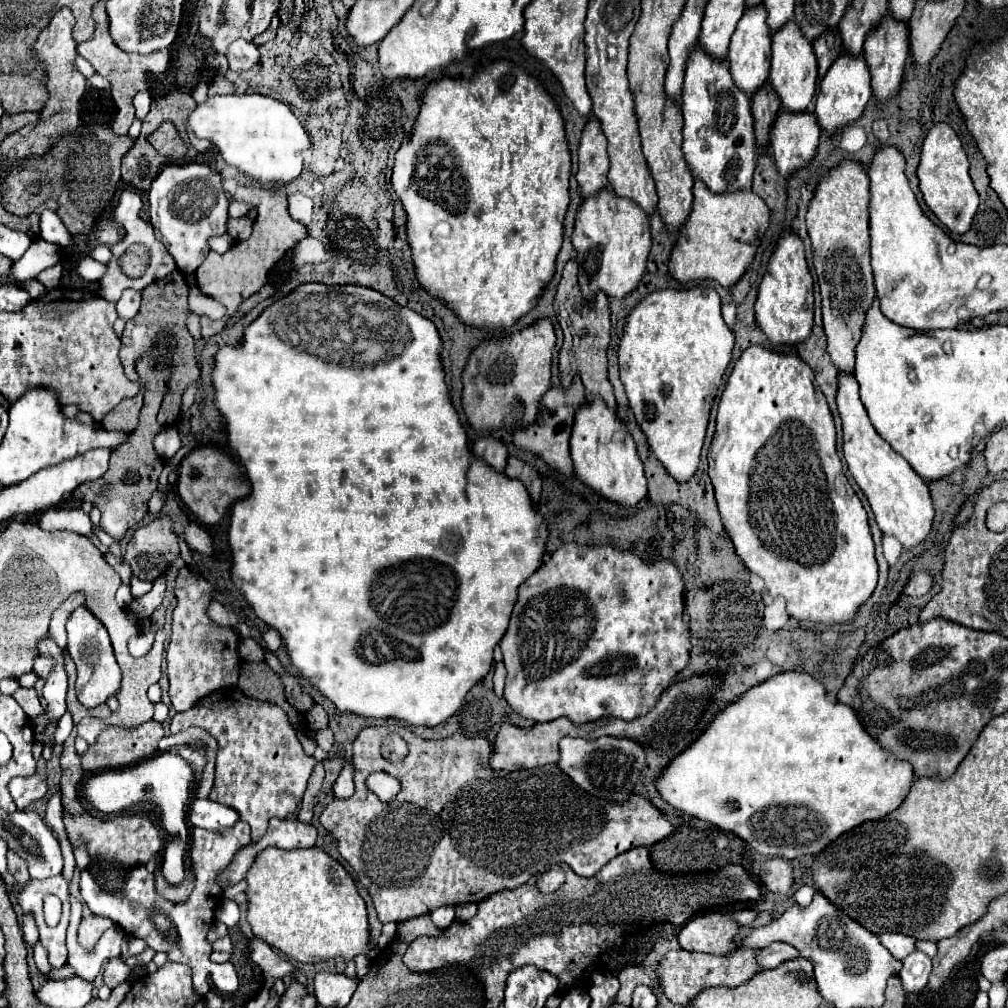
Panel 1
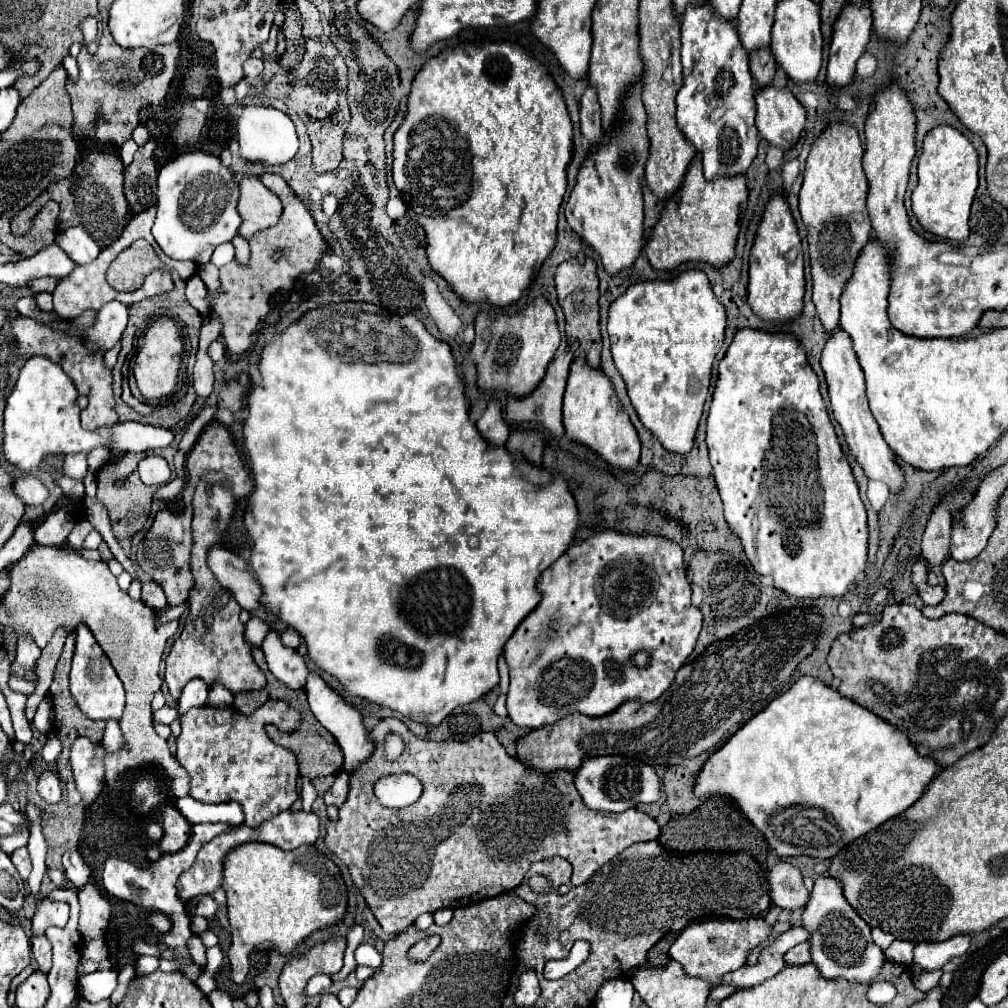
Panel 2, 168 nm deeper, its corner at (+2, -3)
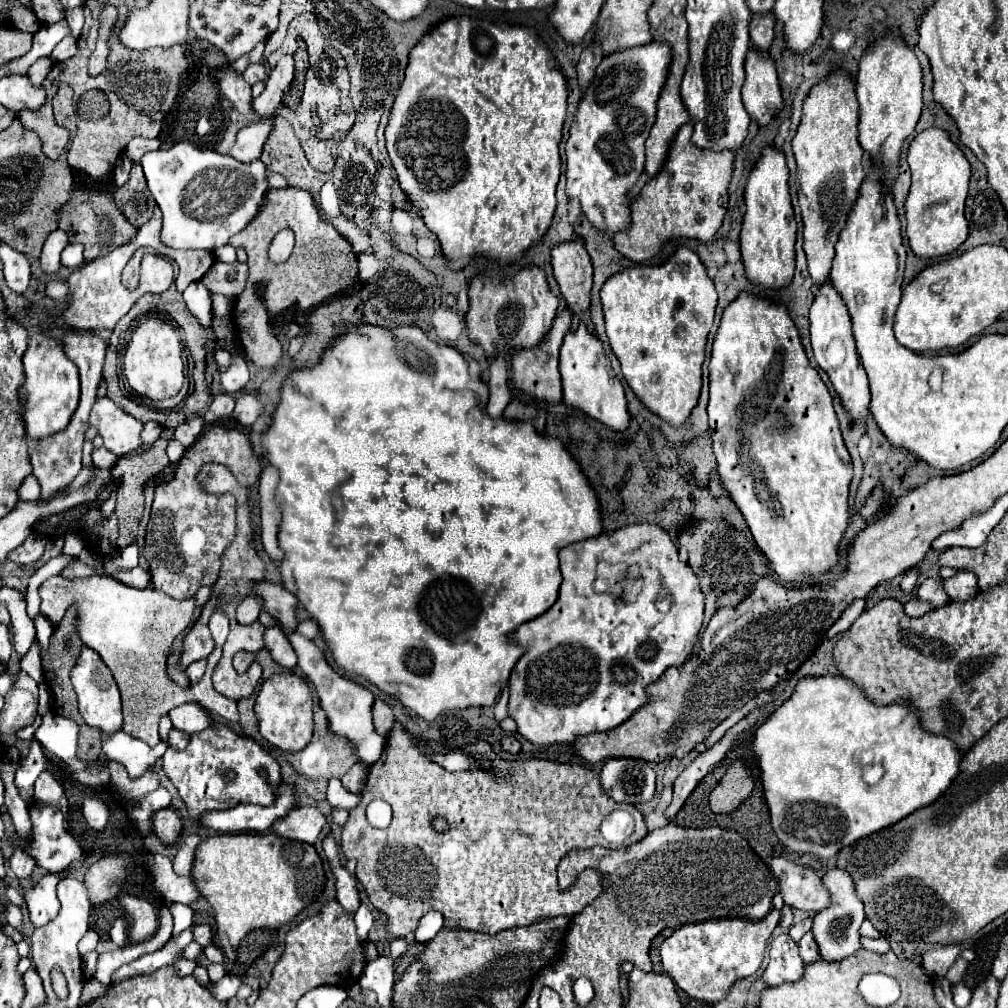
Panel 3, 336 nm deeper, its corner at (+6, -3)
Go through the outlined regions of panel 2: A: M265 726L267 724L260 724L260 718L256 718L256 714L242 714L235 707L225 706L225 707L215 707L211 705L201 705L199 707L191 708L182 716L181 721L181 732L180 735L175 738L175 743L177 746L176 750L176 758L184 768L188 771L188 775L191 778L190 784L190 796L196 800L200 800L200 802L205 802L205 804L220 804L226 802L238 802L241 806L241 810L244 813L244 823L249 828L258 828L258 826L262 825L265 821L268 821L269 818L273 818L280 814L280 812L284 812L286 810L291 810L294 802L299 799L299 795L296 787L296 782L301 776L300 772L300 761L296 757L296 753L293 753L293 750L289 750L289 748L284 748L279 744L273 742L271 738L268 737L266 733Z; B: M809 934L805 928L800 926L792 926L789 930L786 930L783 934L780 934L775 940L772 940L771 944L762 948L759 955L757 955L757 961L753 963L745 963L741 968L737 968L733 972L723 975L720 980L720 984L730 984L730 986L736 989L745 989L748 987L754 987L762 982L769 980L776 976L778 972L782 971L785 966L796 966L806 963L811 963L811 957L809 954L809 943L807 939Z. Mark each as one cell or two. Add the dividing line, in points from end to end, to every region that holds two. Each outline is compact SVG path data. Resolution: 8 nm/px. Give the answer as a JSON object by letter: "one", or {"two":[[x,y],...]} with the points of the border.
{"A":"one","B":{"two":[[806,941],[796,943],[783,955],[782,959],[787,964]]}}

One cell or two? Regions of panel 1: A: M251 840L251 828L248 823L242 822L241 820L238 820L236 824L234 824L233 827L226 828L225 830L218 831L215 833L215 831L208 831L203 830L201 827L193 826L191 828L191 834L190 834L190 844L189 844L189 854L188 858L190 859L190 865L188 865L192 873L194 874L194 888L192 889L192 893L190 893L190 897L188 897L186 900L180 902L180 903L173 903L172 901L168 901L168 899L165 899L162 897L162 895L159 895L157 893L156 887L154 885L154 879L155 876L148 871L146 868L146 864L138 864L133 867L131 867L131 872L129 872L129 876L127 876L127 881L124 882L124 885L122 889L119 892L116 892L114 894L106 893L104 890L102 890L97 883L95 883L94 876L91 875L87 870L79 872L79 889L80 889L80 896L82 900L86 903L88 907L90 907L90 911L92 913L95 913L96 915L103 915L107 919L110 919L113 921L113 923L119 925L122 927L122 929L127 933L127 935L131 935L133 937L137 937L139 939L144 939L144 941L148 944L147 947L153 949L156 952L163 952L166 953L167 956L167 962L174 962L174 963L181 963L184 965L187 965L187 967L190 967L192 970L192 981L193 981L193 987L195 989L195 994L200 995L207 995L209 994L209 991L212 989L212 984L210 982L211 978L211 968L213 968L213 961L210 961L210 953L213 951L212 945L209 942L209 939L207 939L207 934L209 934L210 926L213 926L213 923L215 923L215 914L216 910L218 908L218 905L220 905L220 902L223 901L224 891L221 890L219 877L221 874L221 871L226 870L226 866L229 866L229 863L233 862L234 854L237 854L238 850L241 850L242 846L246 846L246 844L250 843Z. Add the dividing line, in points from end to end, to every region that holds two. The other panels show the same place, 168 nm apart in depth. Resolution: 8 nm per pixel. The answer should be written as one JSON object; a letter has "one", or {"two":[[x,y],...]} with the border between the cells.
{"A":"one"}

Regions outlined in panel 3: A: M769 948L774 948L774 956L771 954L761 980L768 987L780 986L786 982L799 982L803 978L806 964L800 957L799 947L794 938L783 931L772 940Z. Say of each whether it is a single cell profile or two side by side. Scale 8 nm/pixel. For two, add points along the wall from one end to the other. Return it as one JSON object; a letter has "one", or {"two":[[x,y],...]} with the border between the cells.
{"A":"one"}

